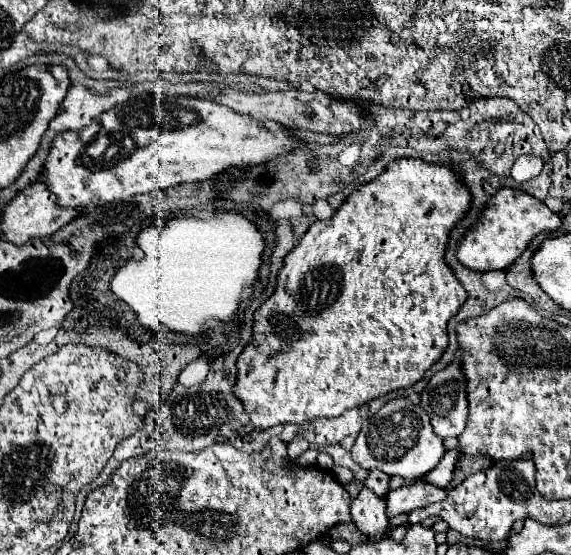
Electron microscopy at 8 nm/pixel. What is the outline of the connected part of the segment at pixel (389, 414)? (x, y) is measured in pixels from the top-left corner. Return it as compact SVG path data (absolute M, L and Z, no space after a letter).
M408 397L390 399L374 417L366 419L352 447L352 459L360 467L370 471L380 469L388 475L400 475L408 481L426 477L440 463L444 453L444 441L434 433L430 417Z

